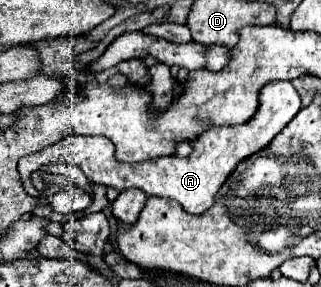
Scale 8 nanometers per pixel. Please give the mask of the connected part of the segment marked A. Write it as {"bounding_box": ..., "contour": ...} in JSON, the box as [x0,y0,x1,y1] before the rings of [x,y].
{"bounding_box":[18,81,300,213],"contour":[[[270,81],[260,89],[258,109],[256,113],[244,123],[244,125],[226,125],[226,127],[208,127],[204,133],[194,137],[190,143],[190,155],[178,157],[154,157],[140,163],[124,163],[116,161],[116,147],[108,137],[82,137],[82,135],[70,135],[34,155],[22,157],[18,163],[18,171],[22,177],[22,183],[26,191],[30,191],[30,173],[42,169],[50,163],[72,163],[78,165],[84,175],[92,183],[102,183],[106,187],[116,187],[118,191],[124,189],[142,189],[148,195],[154,197],[166,197],[174,199],[182,205],[188,213],[204,213],[212,207],[214,195],[226,181],[226,177],[234,171],[234,167],[248,155],[264,149],[284,127],[286,123],[300,111],[300,95],[296,93],[294,85],[290,81]]]}

